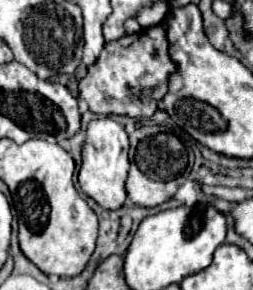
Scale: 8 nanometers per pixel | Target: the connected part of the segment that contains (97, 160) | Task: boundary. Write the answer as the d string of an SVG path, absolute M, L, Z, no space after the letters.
M110 118L92 120L86 128L86 140L82 144L82 166L78 172L80 190L94 198L102 208L118 210L126 200L126 176L128 176L130 160L128 160L128 134L122 124Z

